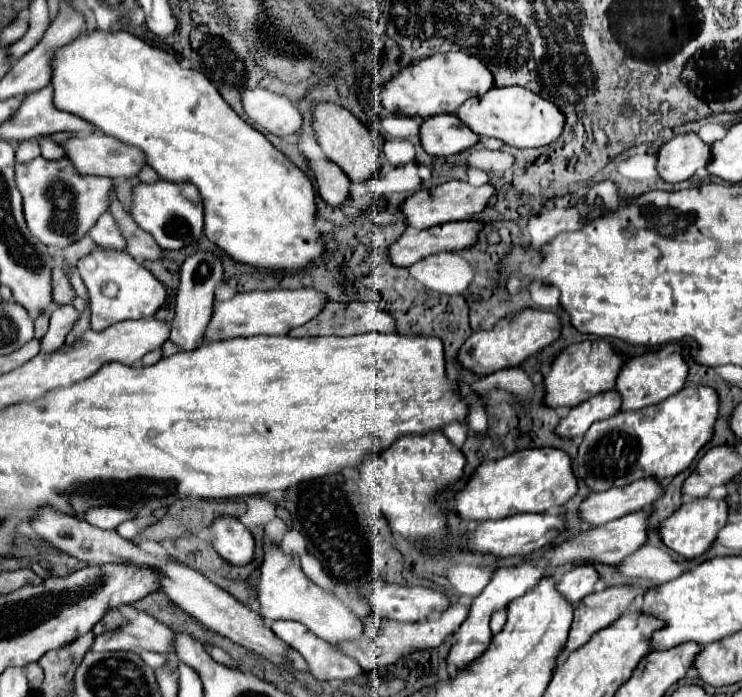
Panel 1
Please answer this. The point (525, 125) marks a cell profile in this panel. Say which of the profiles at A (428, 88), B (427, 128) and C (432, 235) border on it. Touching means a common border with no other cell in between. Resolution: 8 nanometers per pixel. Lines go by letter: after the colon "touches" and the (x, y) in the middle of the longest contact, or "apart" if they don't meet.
A: touches (474, 96)
B: touches (466, 125)
C: apart

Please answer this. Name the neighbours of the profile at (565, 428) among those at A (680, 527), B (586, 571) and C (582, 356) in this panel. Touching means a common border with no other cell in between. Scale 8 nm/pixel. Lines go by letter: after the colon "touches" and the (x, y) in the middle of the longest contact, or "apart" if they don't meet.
A: apart
B: apart
C: touches (588, 398)

